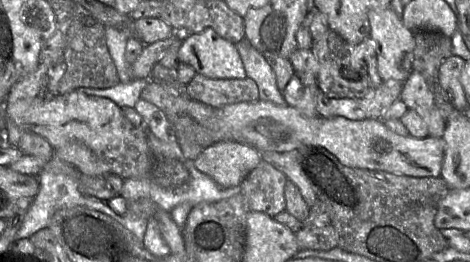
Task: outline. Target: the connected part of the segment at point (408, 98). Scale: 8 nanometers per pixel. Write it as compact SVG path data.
M412 70L404 81L400 99L408 109L415 110L428 128L428 136L442 138L446 120L436 106L434 95L424 77Z

